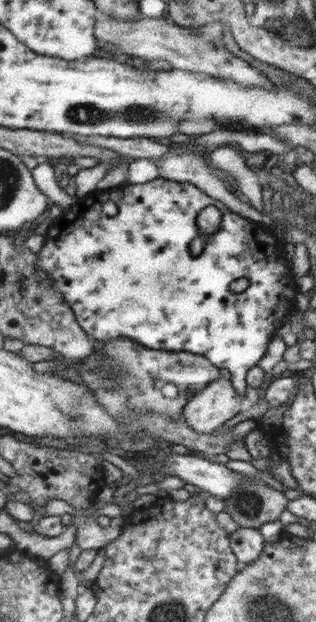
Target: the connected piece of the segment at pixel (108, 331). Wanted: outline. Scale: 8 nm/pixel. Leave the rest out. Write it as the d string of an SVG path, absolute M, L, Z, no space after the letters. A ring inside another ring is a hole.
M156 177L144 184L122 184L119 188L112 188L112 190L106 191L98 188L94 193L89 193L86 197L77 199L77 202L63 212L50 225L49 230L46 232L46 237L45 245L39 252L41 260L37 264L40 278L43 281L48 281L57 291L61 292L64 300L73 308L80 326L92 339L96 341L109 341L116 337L126 338L126 336L130 336L134 342L142 342L144 346L150 346L152 350L184 351L199 354L199 356L206 358L206 360L212 363L213 366L226 368L229 371L232 388L238 394L245 394L245 388L247 387L245 384L245 374L252 369L252 366L256 366L256 362L264 356L266 344L272 338L272 332L278 330L281 324L286 323L286 320L278 320L276 318L280 306L282 306L282 314L286 314L286 310L290 310L290 306L294 310L294 300L292 298L296 296L296 286L290 280L290 276L286 274L286 263L283 259L284 242L276 237L265 221L255 223L244 220L244 218L231 212L225 203L221 203L218 199L210 198L210 195L204 194L198 187L190 183L181 183ZM106 196L113 198L115 201L117 212L114 216L106 217L102 213L100 206ZM212 204L222 215L220 226L218 226L216 232L203 238L201 250L194 253L193 241L199 236L196 216L202 208ZM238 278L246 278L248 280L243 285L244 292L238 292L238 294L228 292L226 290L228 284L232 280L238 280Z

